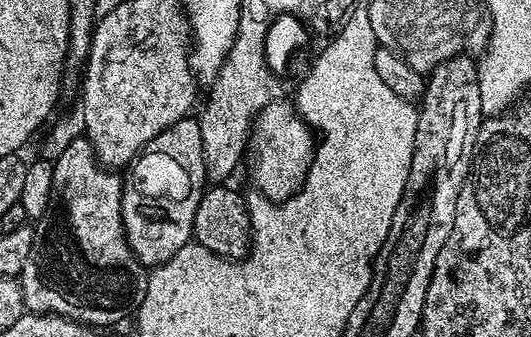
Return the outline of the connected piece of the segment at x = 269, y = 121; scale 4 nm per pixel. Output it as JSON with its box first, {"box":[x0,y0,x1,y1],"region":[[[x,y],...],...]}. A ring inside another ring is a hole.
{"box":[249,100,316,202],"region":[[[281,100],[269,102],[258,116],[250,132],[249,153],[254,154],[254,182],[257,193],[274,202],[293,198],[302,189],[306,173],[314,159],[316,134],[307,126],[293,105]]]}

